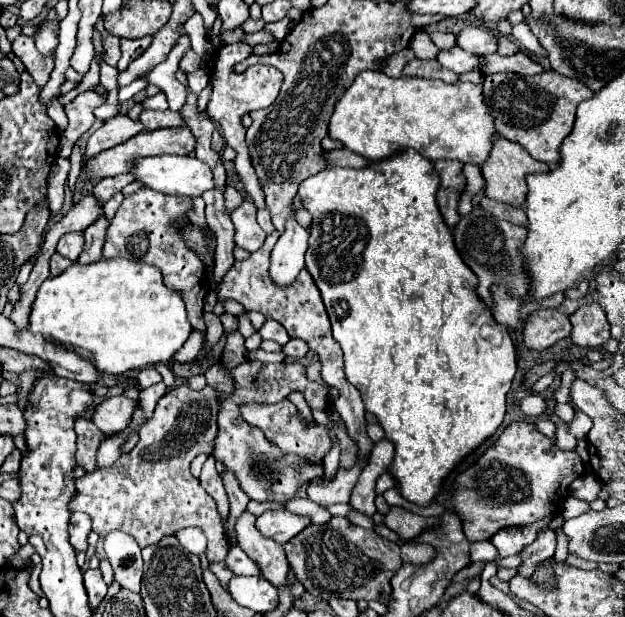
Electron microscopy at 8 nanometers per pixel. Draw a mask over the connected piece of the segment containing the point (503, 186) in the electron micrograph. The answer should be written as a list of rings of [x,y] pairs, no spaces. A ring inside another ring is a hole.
[[[498,136],[494,140],[494,146],[492,146],[492,152],[490,152],[488,160],[482,166],[482,176],[486,180],[484,194],[488,198],[504,202],[504,204],[508,204],[512,208],[516,208],[516,206],[522,208],[524,202],[526,202],[526,176],[534,174],[534,172],[548,172],[548,170],[550,170],[548,164],[534,160],[524,148],[520,148],[520,144],[508,142],[506,138]]]

